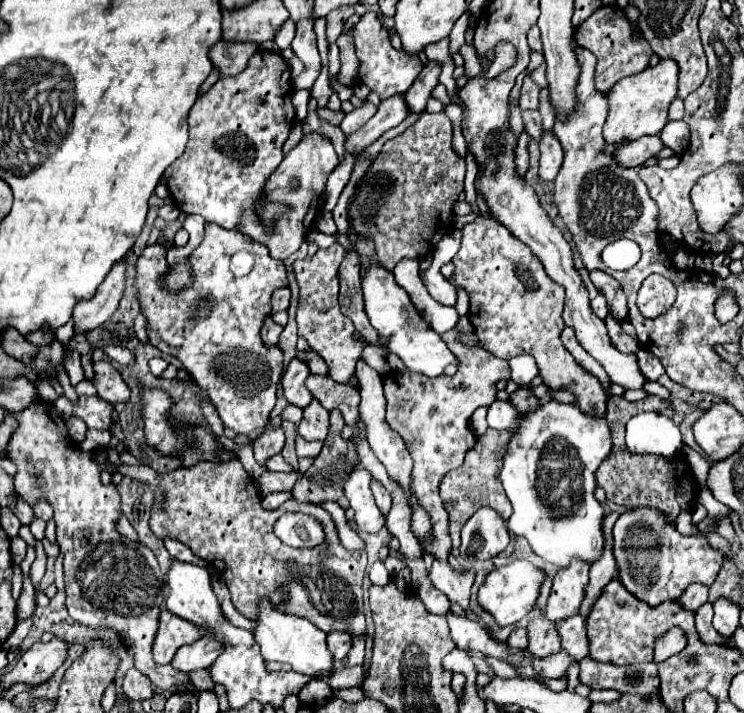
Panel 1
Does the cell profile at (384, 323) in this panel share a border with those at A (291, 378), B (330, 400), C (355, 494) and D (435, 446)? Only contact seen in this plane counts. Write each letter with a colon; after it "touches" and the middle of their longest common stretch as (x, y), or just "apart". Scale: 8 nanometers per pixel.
A: apart
B: apart
C: apart
D: touches (423, 375)

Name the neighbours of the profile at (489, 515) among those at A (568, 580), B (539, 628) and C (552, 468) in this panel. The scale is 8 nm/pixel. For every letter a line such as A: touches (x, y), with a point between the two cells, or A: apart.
A: apart
B: apart
C: touches (507, 528)

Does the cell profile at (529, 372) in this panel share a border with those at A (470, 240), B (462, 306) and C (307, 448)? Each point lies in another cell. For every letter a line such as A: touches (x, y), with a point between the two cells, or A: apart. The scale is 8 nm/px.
A: touches (530, 355)
B: apart
C: apart

